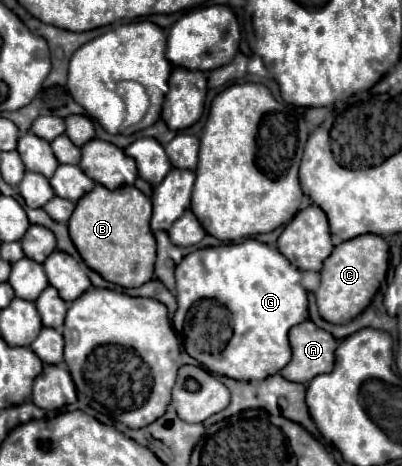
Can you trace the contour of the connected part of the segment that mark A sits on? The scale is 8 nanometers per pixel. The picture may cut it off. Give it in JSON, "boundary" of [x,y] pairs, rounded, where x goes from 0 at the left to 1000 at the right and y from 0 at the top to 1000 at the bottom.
{"boundary":[[[759,687],[719,708],[719,738],[729,768],[694,798],[709,815],[764,824],[784,807],[828,794],[838,730],[803,704],[789,704],[774,687]]]}

